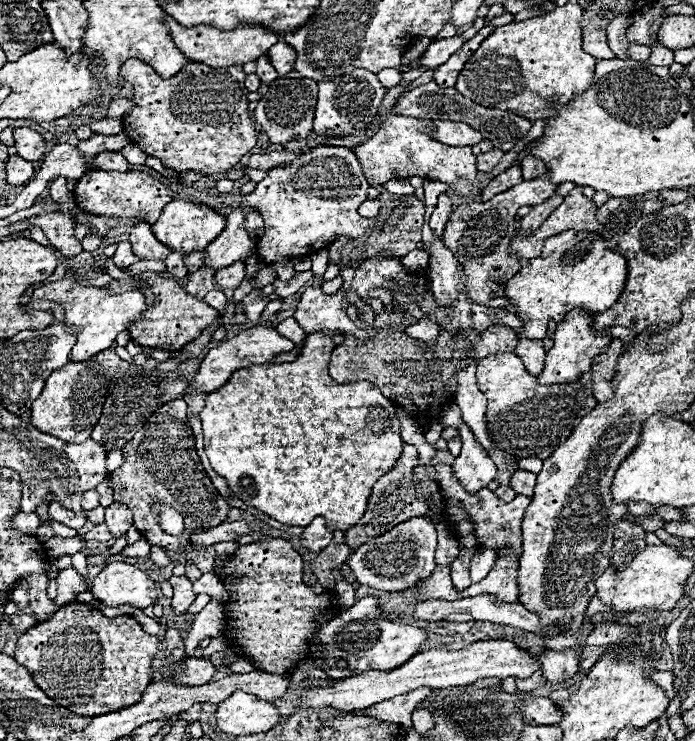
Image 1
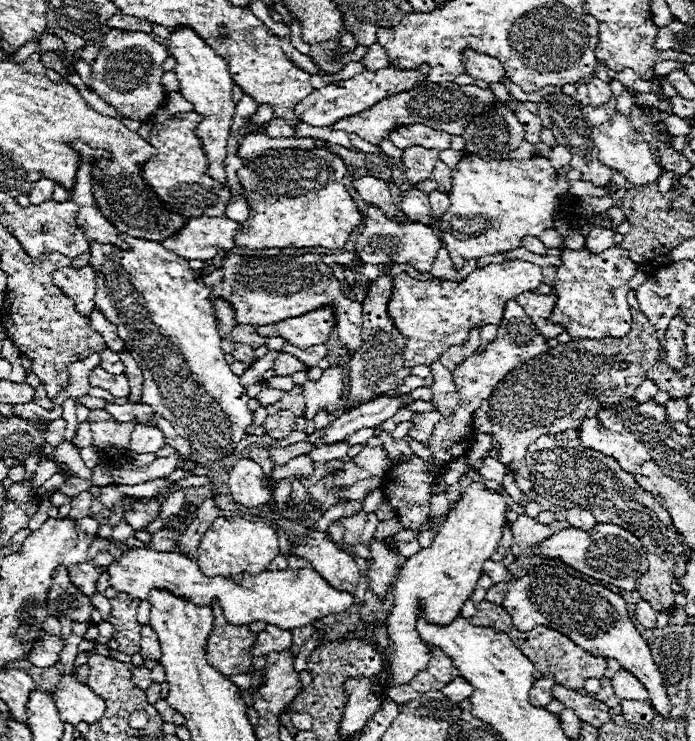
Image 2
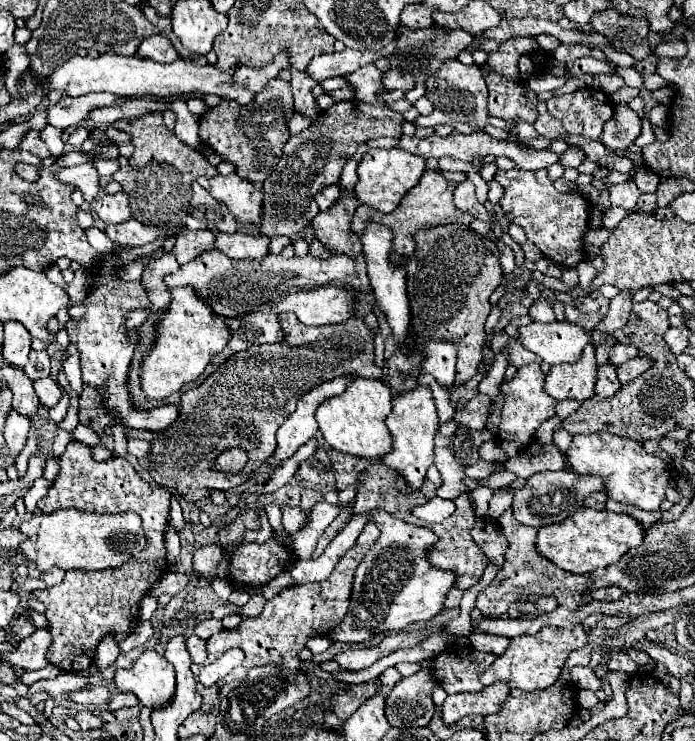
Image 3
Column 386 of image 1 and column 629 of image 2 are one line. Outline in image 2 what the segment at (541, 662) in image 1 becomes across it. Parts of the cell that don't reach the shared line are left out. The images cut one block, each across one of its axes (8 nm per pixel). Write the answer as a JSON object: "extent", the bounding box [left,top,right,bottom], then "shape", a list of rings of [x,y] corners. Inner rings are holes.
{"extent":[612,670,648,700],"shape":[[[618,670],[612,678],[612,688],[618,698],[630,698],[630,700],[648,700],[648,690],[644,684],[628,670]]]}

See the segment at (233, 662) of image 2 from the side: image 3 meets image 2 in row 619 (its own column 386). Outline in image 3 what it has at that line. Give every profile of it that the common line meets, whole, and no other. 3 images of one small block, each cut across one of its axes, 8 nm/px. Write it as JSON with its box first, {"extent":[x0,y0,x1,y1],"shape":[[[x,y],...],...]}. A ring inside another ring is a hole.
{"extent":[352,170,474,256],"shape":[[[426,170],[420,178],[420,182],[402,198],[400,206],[390,212],[390,214],[382,214],[378,210],[374,210],[372,206],[368,208],[366,204],[360,204],[356,208],[356,214],[352,218],[352,230],[356,234],[362,234],[364,224],[372,218],[376,222],[386,224],[388,228],[392,228],[394,232],[394,252],[398,256],[410,256],[414,252],[414,234],[420,228],[432,228],[432,226],[440,226],[440,224],[452,224],[452,222],[474,222],[474,218],[468,212],[462,212],[454,206],[454,190],[456,190],[456,182],[448,182],[442,174],[442,170]]]}

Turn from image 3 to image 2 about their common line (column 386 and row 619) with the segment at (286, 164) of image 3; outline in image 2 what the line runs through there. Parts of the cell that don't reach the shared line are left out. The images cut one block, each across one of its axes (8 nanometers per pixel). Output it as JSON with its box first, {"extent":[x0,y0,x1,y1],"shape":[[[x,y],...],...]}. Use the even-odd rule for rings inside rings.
{"extent":[108,594,140,656],"shape":[[[118,594],[112,602],[112,612],[108,616],[108,622],[114,626],[114,640],[118,642],[118,650],[134,656],[140,650],[140,624],[136,620],[136,608],[138,600],[130,598],[128,594]]]}

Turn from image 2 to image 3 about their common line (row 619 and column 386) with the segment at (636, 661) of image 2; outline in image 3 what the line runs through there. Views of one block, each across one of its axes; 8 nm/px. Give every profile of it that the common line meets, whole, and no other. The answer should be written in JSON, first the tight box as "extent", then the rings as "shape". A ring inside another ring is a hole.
{"extent":[290,510,456,642],"shape":[[[372,510],[370,514],[352,516],[346,528],[332,540],[320,558],[298,560],[290,572],[294,574],[294,584],[326,580],[332,572],[332,566],[354,544],[354,538],[362,532],[366,522],[376,522],[380,538],[356,568],[350,610],[340,626],[336,626],[330,634],[330,638],[336,642],[364,642],[378,632],[400,632],[410,624],[426,624],[444,608],[444,598],[456,582],[454,572],[430,566],[430,546],[438,542],[430,528],[408,524],[386,510]]]}

